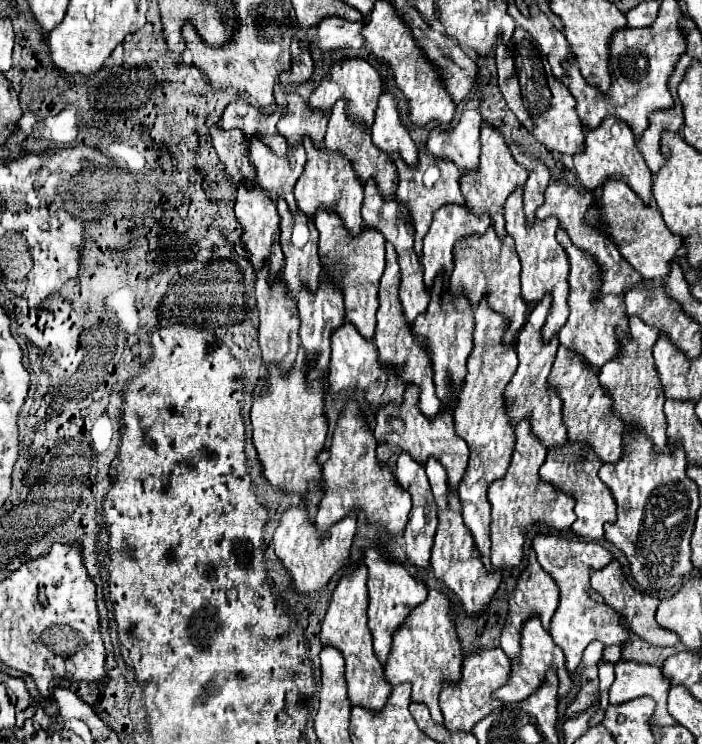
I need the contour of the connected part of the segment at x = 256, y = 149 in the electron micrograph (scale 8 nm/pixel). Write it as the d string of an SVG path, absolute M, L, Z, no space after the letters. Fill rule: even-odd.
M254 137L250 143L250 159L256 167L256 183L268 191L272 199L284 197L290 211L298 209L294 201L294 183L306 165L306 151L302 149L302 143L290 145L290 153L286 153L286 157L278 157L276 153L270 153L270 147L264 141Z

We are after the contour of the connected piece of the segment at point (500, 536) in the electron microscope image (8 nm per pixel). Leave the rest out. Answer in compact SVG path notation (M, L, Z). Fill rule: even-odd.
M520 421L516 425L516 445L512 453L510 467L502 479L496 479L488 487L488 501L492 505L492 521L490 521L490 541L492 541L492 555L490 563L494 567L514 567L522 561L524 551L524 537L534 521L546 521L550 527L558 531L570 529L576 521L574 515L574 499L560 491L558 487L540 479L540 467L546 457L546 447L530 433L530 423Z

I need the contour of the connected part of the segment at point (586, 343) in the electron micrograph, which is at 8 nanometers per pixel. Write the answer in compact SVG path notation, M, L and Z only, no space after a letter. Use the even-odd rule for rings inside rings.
M558 227L558 243L566 249L568 257L570 257L570 275L568 275L568 285L570 285L570 293L568 293L568 307L570 307L570 315L566 325L562 327L562 331L558 333L560 343L572 351L578 351L592 367L600 369L606 361L614 359L620 351L620 343L616 339L614 329L628 329L628 317L626 317L626 309L622 305L622 297L602 297L602 301L598 301L598 289L602 287L602 273L598 273L598 265L596 259L582 251L576 249L568 237L568 233Z

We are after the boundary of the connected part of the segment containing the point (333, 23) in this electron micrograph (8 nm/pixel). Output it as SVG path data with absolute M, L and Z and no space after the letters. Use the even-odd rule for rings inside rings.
M326 17L318 25L318 45L322 51L334 51L340 47L358 49L364 45L362 37L364 23L352 23L342 17Z

